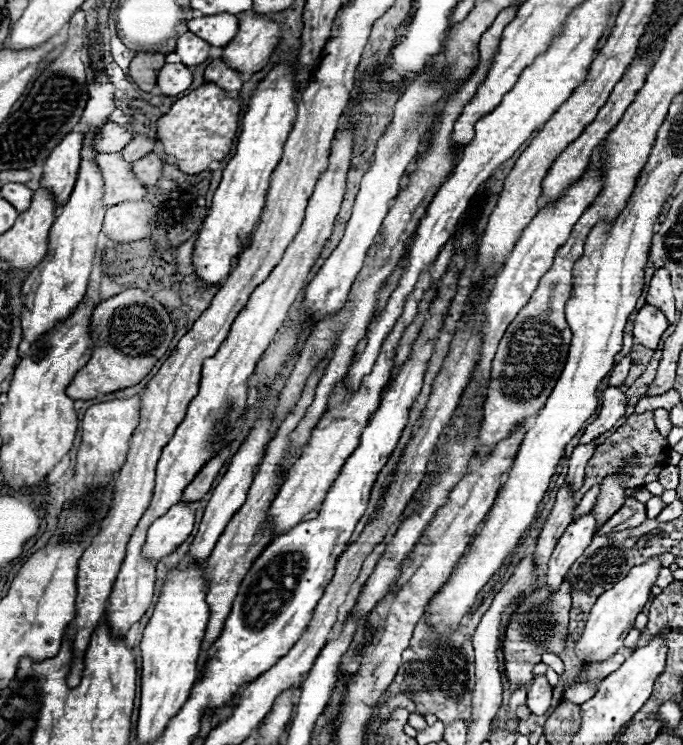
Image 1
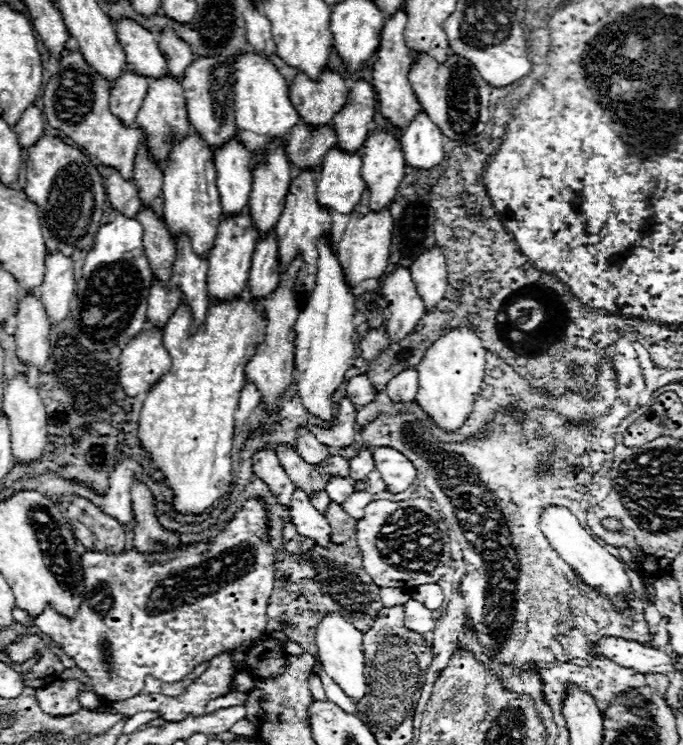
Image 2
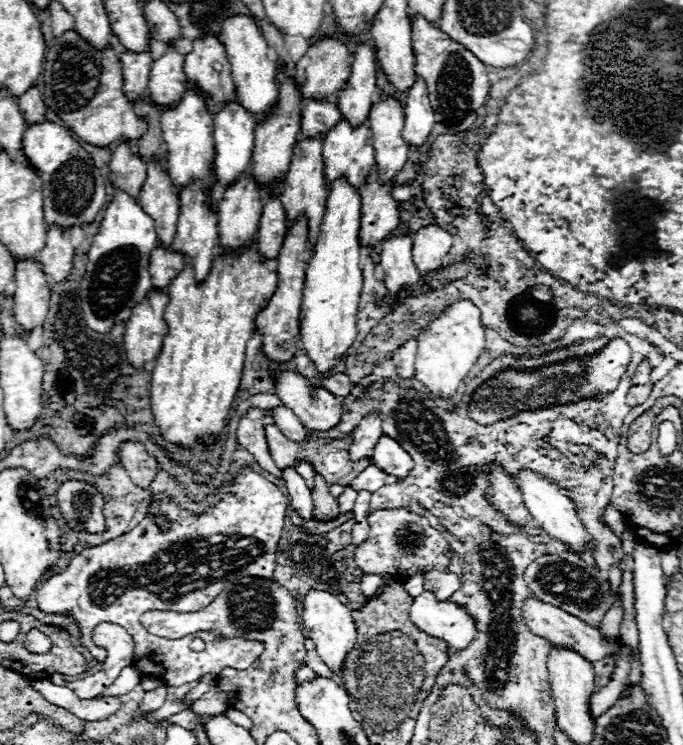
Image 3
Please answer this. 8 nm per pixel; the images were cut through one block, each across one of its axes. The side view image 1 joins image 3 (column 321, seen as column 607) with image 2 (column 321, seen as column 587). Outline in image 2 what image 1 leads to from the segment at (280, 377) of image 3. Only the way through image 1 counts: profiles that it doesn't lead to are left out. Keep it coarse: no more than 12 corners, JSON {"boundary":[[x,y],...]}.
{"boundary":[[342,398],[330,426],[310,426],[324,444],[354,446],[356,406]]}

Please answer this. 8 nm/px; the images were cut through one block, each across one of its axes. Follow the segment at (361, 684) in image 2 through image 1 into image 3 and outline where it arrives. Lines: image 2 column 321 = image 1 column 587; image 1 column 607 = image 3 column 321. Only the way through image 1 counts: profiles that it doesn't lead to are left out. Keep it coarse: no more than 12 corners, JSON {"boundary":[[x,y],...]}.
{"boundary":[[330,592],[304,600],[306,636],[340,674],[356,644],[352,612]]}

